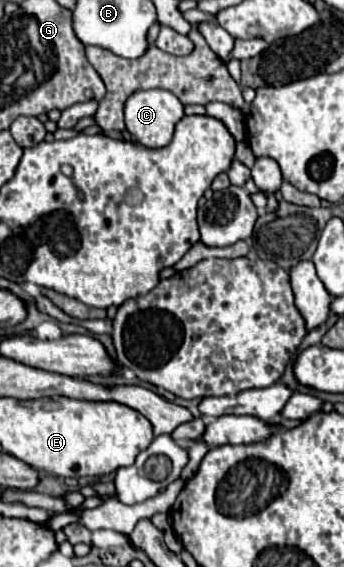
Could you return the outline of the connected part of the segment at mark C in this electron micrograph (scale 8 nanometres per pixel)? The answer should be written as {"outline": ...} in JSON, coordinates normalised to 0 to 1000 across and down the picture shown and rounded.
{"outline":[[[413,157],[372,171],[366,189],[360,189],[360,206],[366,206],[372,235],[401,252],[413,252],[419,259],[436,259],[436,263],[459,263],[459,259],[477,259],[494,252],[506,220],[535,206],[535,185],[494,160],[477,160],[477,157],[424,157],[419,160]]]}

